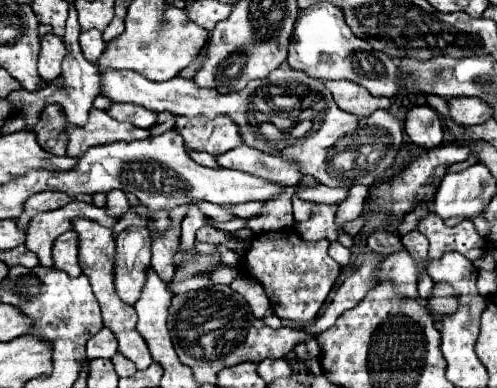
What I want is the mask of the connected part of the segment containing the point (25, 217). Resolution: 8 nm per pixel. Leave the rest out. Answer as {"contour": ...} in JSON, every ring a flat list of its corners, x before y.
{"contour":[[49,190,49,192,39,192,39,194,33,194,27,202,25,202,25,210,21,214,21,218,17,220,19,228,27,228,29,220,33,220,39,212,49,212,49,210,57,210,65,204,69,204,71,200,77,200,77,198,71,198,59,190]]}

